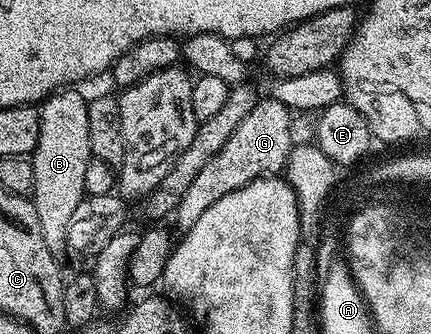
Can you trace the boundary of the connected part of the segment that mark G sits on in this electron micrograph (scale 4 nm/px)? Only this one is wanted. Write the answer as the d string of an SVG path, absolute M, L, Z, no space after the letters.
M272 98L258 99L251 114L247 114L247 118L239 122L235 134L227 138L223 150L219 150L219 154L215 154L215 158L211 158L203 170L199 170L195 182L191 182L187 194L183 194L183 202L179 202L175 213L175 221L181 230L195 226L195 222L199 222L199 214L203 214L207 206L219 202L223 194L231 194L231 190L239 190L259 176L268 176L284 169L294 145L289 133L292 120L291 110L283 106L283 102Z

